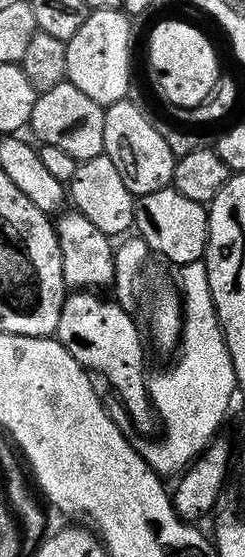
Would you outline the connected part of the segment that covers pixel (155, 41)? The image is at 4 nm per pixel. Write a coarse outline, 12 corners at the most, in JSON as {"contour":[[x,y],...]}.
{"contour":[[185,21],[150,31],[149,65],[178,110],[219,84],[216,47]]}

